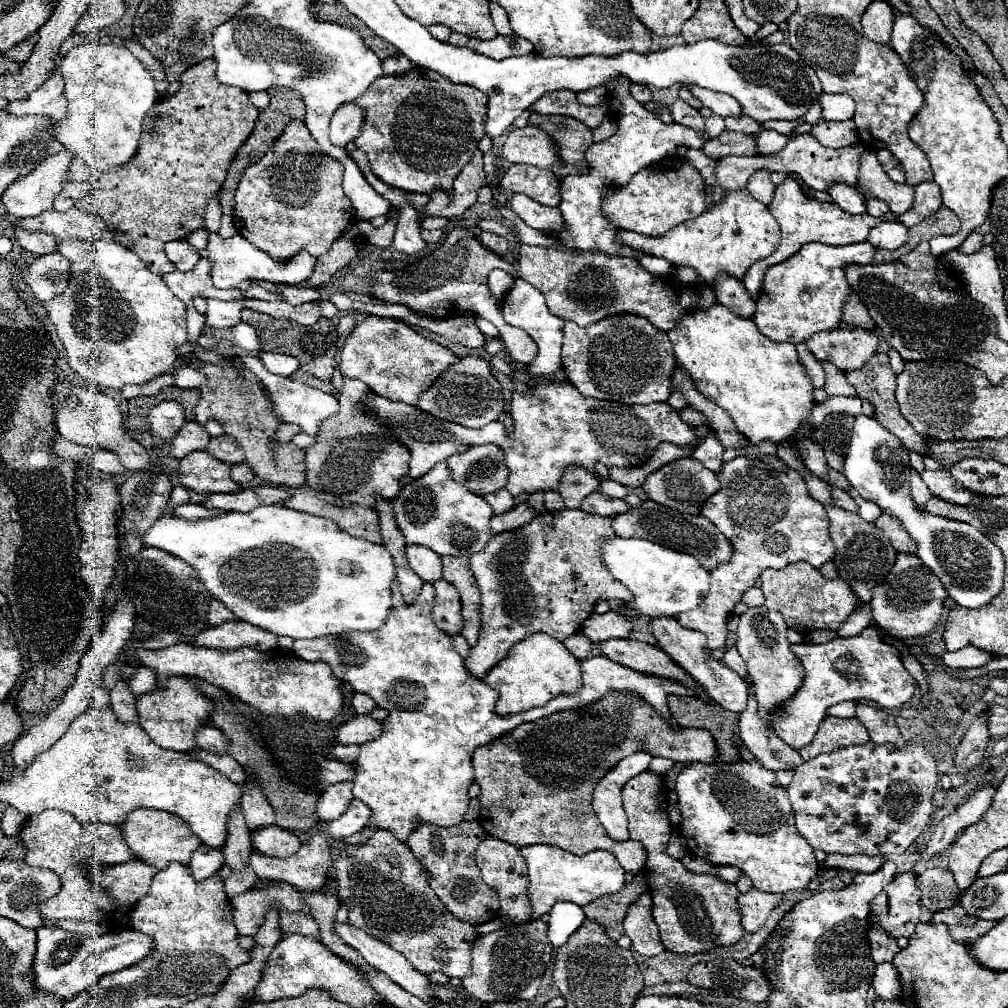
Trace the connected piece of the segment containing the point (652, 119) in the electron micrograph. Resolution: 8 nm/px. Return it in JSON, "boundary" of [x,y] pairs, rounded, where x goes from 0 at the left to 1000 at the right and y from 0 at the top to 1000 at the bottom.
{"boundary":[[[607,80],[601,84],[603,88],[603,98],[609,100],[613,96],[615,108],[611,110],[611,120],[613,120],[613,130],[595,142],[587,142],[585,148],[581,150],[581,160],[587,166],[583,174],[563,174],[557,181],[557,200],[554,205],[558,207],[560,219],[562,219],[562,229],[556,233],[558,241],[563,246],[575,247],[577,249],[593,249],[601,253],[615,253],[615,255],[629,255],[633,257],[635,263],[641,265],[643,271],[649,271],[651,275],[661,275],[667,271],[667,263],[655,255],[645,255],[635,249],[629,249],[625,245],[619,245],[617,241],[611,239],[611,225],[601,219],[601,215],[595,209],[595,197],[601,188],[601,184],[621,184],[629,172],[639,168],[641,164],[653,162],[655,158],[663,156],[669,146],[683,146],[683,148],[694,148],[700,138],[694,130],[685,128],[675,122],[659,122],[655,116],[645,112],[635,100],[631,100],[625,94],[625,82],[623,80]]]}

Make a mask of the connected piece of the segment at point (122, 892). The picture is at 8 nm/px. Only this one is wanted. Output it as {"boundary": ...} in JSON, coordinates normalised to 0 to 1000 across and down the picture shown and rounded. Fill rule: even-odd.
{"boundary":[[[131,852],[113,860],[99,860],[93,856],[87,866],[93,880],[109,882],[117,900],[129,900],[147,886],[149,874],[155,868],[155,864],[157,862],[153,862],[151,858]]]}

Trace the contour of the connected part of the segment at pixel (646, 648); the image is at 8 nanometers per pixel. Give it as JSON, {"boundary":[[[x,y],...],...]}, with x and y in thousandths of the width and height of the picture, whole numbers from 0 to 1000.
{"boundary":[[[603,634],[597,638],[597,648],[603,654],[615,660],[621,660],[629,666],[673,676],[675,680],[681,680],[685,686],[692,688],[690,689],[692,693],[704,697],[704,691],[700,689],[700,686],[692,682],[690,676],[683,668],[679,668],[679,664],[673,662],[653,640],[643,640],[633,634]]]}

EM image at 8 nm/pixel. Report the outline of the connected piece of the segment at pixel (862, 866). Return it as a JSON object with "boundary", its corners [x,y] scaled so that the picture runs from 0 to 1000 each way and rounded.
{"boundary":[[[821,848],[819,860],[825,862],[839,862],[849,866],[867,866],[871,858],[877,856],[877,850],[863,850],[863,848]]]}

